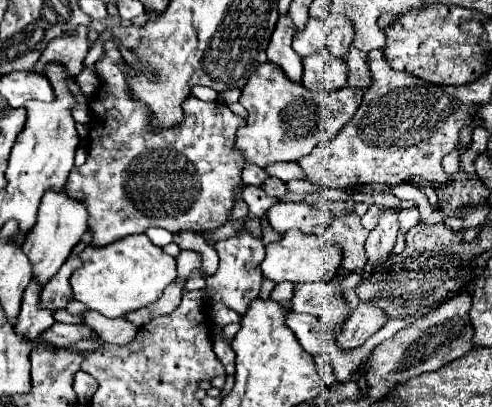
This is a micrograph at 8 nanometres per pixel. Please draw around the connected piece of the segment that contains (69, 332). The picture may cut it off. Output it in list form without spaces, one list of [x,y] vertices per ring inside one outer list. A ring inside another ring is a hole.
[[[55,322],[49,330],[45,330],[39,340],[45,342],[45,344],[55,344],[55,346],[67,346],[67,344],[73,344],[81,338],[87,338],[87,336],[93,336],[95,332],[83,324],[59,324]]]

